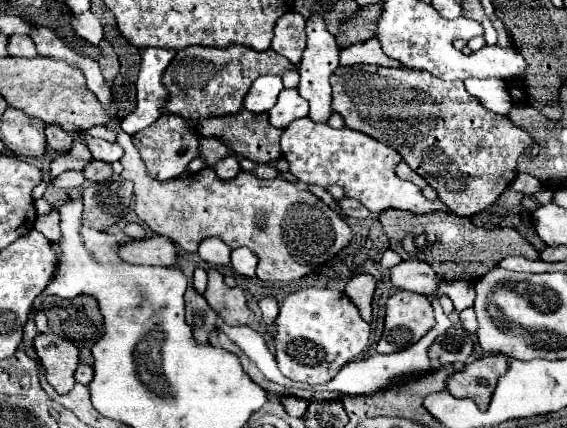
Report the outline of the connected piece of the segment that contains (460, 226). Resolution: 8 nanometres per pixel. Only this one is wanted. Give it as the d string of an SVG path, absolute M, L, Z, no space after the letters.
M384 210L378 218L384 226L384 232L390 240L390 248L406 258L402 248L402 238L408 234L424 234L432 244L432 250L426 254L426 262L434 268L434 272L444 280L468 280L474 284L474 276L484 274L492 264L498 264L502 258L518 254L524 258L540 258L540 254L528 244L524 236L520 236L514 228L496 228L484 230L470 222L470 218L460 218L454 212L428 212L414 214L404 210Z

